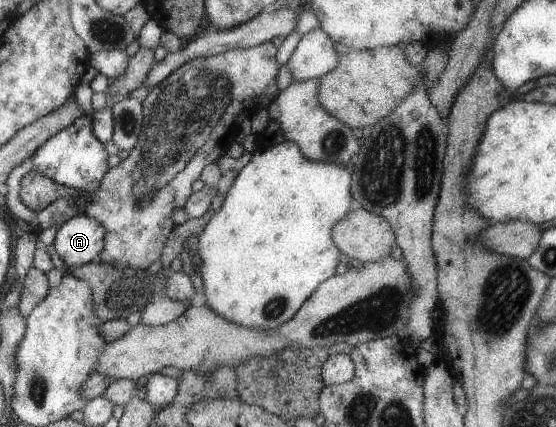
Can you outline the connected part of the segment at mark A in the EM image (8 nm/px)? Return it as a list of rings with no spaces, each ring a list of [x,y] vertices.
[[[87,212],[76,214],[58,229],[53,245],[70,269],[92,263],[105,248],[107,229]]]

